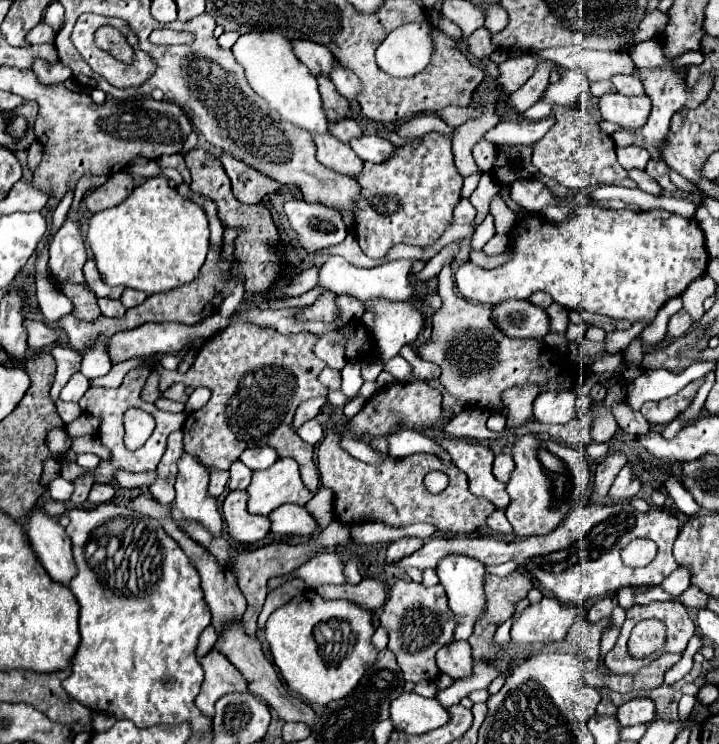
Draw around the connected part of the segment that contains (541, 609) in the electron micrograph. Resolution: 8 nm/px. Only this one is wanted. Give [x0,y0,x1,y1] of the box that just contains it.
[511,596,585,644]

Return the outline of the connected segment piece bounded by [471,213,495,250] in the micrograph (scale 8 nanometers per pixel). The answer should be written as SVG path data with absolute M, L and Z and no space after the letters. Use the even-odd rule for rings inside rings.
M488 213L484 221L477 227L472 236L471 250L481 250L482 247L495 235L494 219Z

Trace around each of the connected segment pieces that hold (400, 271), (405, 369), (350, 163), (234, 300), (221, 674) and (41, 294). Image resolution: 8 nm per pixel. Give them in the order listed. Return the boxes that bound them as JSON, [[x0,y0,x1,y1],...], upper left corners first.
[[317,256,419,302],[384,354,420,383],[313,132,363,176],[219,282,245,318],[195,648,247,716],[37,248,73,324]]

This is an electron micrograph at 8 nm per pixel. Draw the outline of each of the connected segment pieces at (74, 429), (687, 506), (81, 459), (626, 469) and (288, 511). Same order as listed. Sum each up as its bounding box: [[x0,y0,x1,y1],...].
[[67,414,101,438],[665,475,701,518],[75,454,101,472],[609,464,641,500],[269,504,317,536]]

